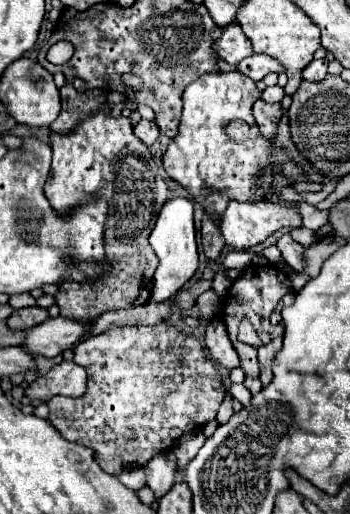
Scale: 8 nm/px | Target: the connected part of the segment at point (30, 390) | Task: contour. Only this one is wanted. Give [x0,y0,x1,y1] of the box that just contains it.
[25,360,87,402]

